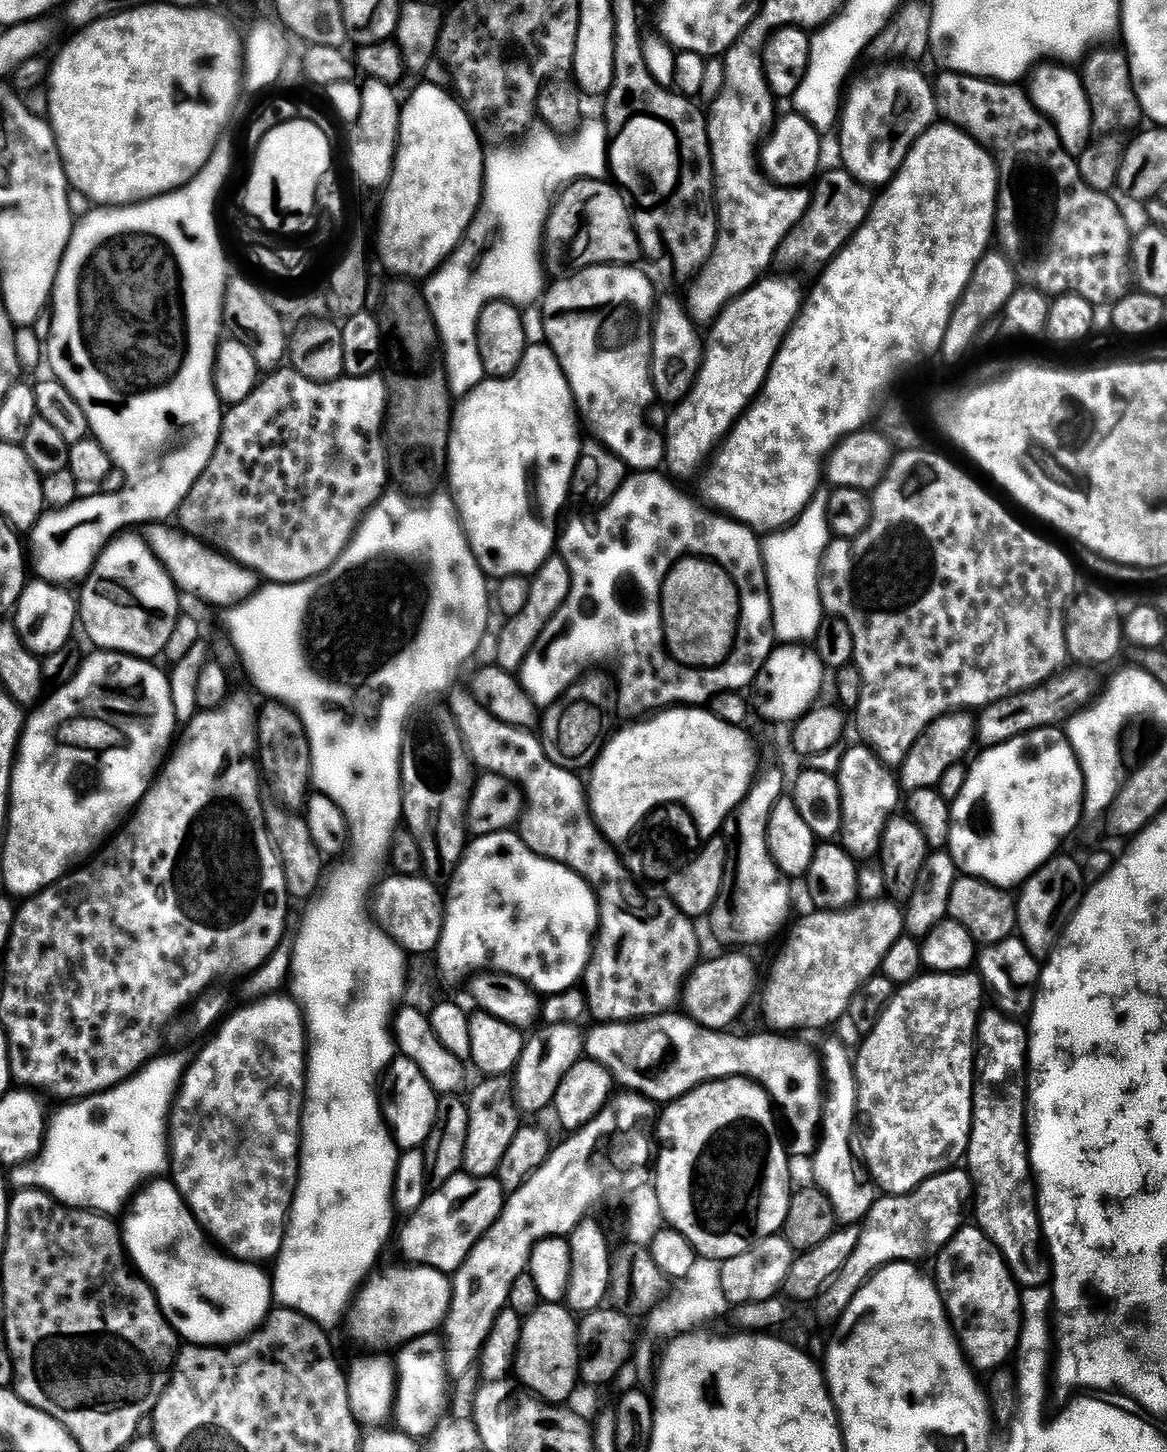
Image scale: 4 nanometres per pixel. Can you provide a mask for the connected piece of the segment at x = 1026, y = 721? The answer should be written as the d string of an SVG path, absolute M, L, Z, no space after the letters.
M1082 666L1072 668L1072 670L1061 669L1038 687L1008 696L983 709L976 722L976 736L979 743L983 747L1004 744L1035 729L1059 725L1074 713L1086 708L1095 697L1096 680L1090 673L1093 671Z

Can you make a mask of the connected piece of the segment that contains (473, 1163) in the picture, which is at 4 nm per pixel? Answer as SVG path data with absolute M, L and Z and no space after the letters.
M511 1075L485 1077L481 1081L468 1098L468 1130L463 1171L470 1176L489 1179L499 1171L502 1155L517 1136L518 1129L522 1127L522 1120L520 1120L522 1113L515 1092L515 1081Z

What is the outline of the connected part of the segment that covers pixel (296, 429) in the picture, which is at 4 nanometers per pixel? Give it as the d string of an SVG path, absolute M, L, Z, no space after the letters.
M291 366L281 367L279 370L265 375L257 384L256 389L246 398L246 402L238 402L231 405L223 413L222 423L220 426L220 437L216 443L214 454L202 470L198 482L186 494L186 498L181 502L178 509L179 527L187 535L194 537L196 540L203 540L210 548L215 548L218 552L223 552L231 560L236 561L244 568L250 568L256 573L257 577L273 584L300 584L304 580L313 580L315 576L320 576L342 554L347 550L348 543L352 541L357 529L360 527L365 516L372 511L381 496L385 495L384 480L386 484L386 472L376 461L376 456L372 453L372 448L368 445L368 436L364 432L376 432L385 427L386 409L388 407L388 386L383 375L373 374L370 376L350 376L341 378L323 384L314 382L302 374L298 374L295 368Z

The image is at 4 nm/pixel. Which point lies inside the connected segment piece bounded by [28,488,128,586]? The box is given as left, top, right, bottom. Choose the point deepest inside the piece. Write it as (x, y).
(60, 556)

